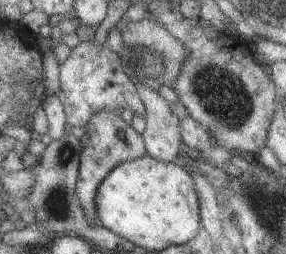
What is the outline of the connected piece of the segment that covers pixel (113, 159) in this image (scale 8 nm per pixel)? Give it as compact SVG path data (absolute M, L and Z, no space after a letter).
M101 109L91 114L84 124L84 132L79 138L81 143L80 159L77 169L76 195L81 208L89 220L96 218L94 194L97 185L107 176L107 173L119 163L130 161L146 154L142 135L137 133L129 123L112 110Z

